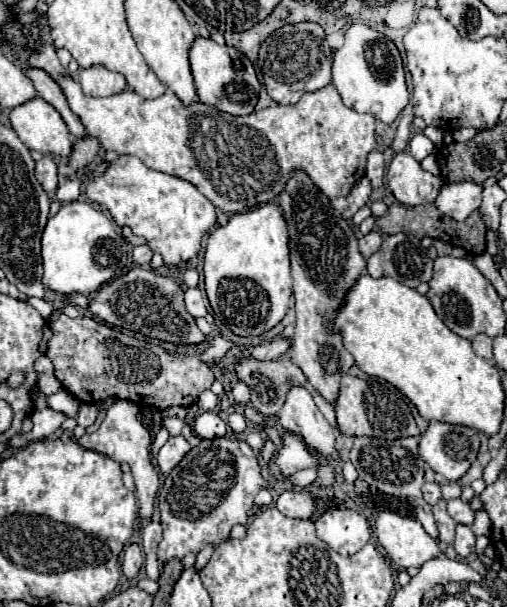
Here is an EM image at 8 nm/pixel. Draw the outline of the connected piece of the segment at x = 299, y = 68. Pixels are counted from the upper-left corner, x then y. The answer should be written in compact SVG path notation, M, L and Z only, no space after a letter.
M317 23L283 25L261 43L259 65L267 93L279 105L295 105L305 93L319 91L331 83L333 49L327 45L325 31Z

